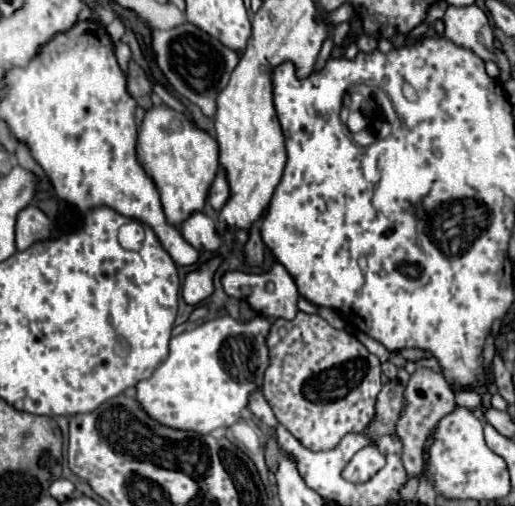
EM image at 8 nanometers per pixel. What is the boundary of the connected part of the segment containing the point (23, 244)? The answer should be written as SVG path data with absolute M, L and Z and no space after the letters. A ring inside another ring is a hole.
M27 207L17 217L17 251L25 251L37 241L49 239L49 219L37 207Z

